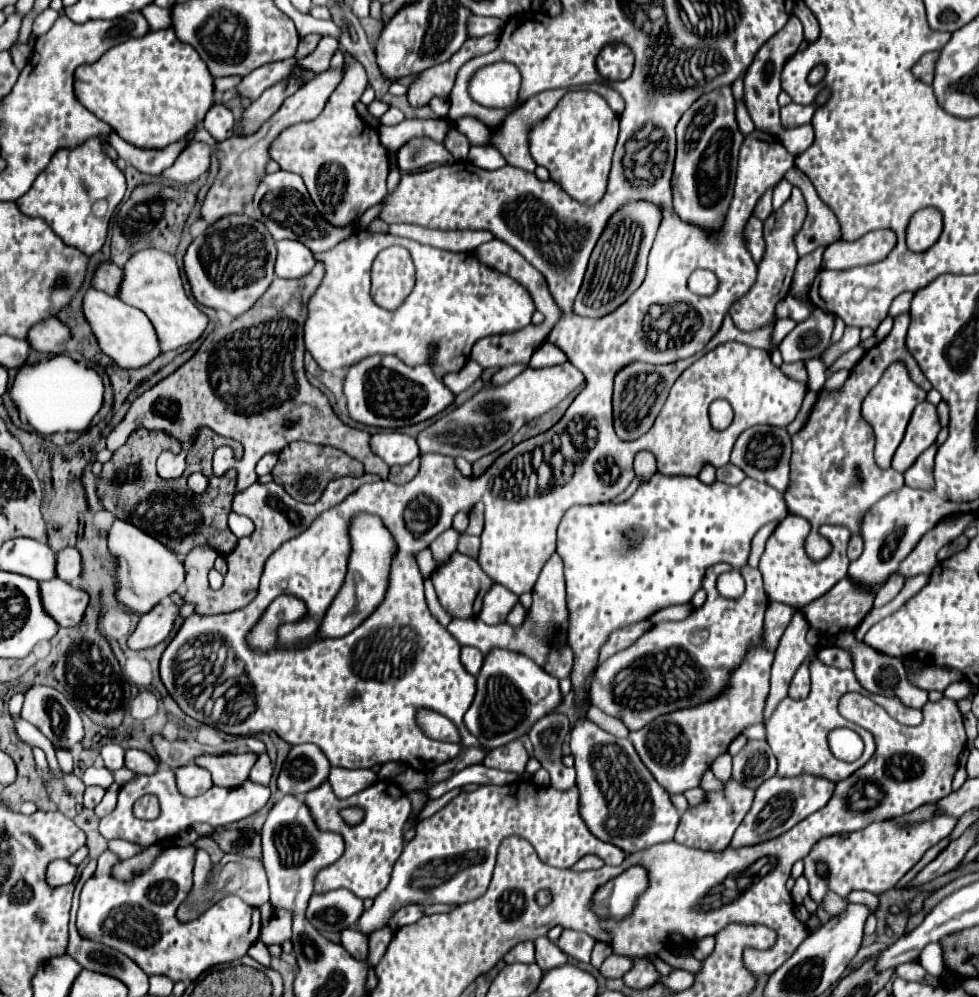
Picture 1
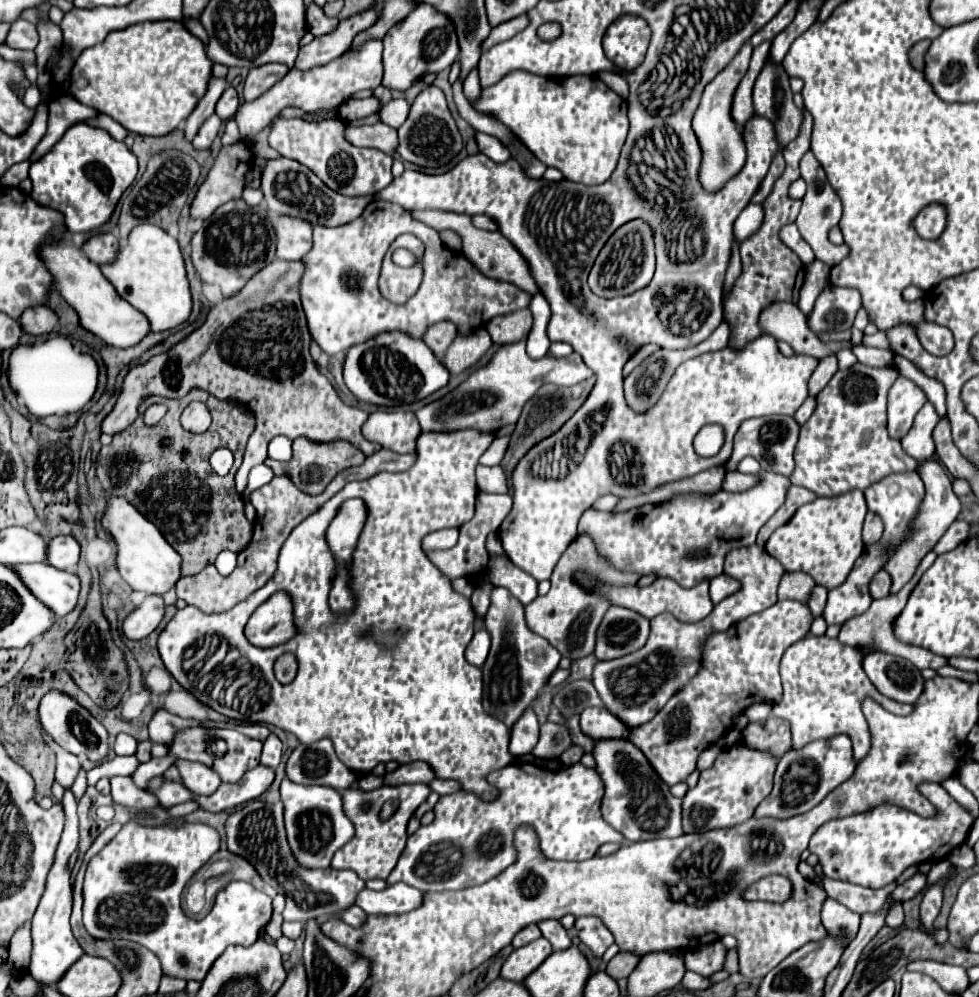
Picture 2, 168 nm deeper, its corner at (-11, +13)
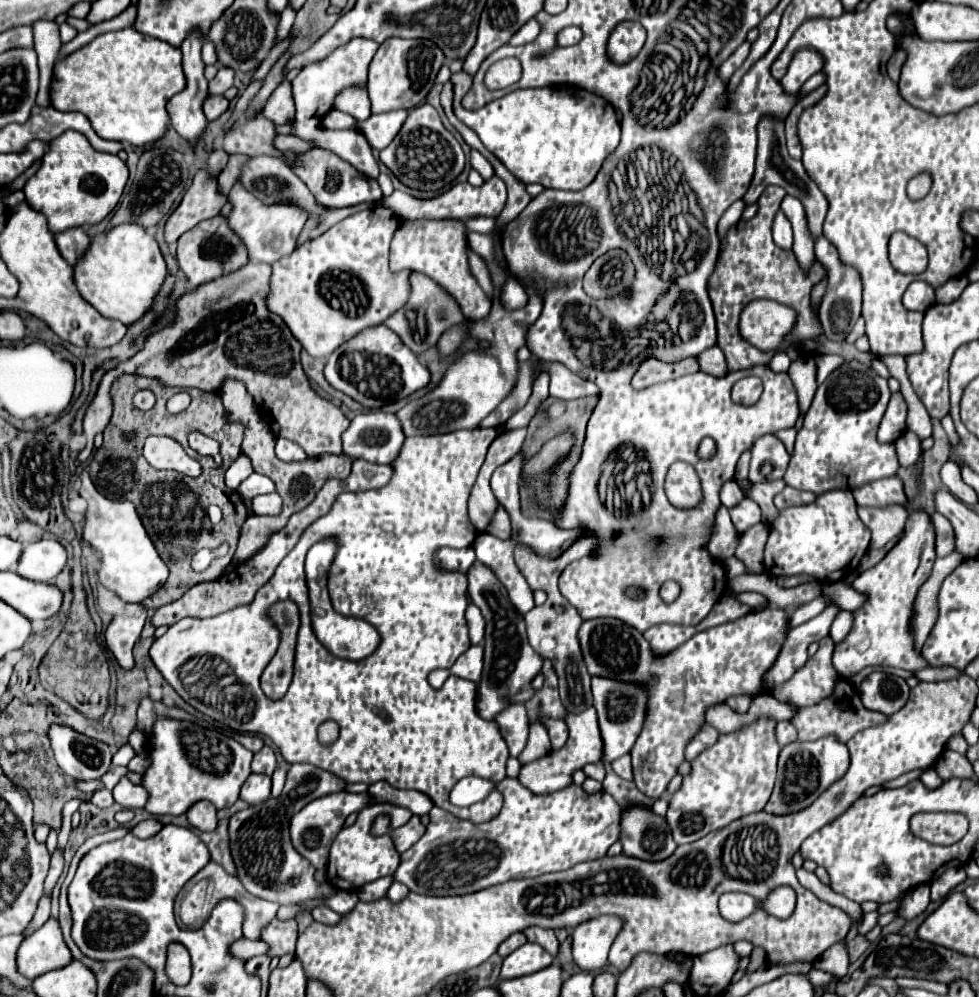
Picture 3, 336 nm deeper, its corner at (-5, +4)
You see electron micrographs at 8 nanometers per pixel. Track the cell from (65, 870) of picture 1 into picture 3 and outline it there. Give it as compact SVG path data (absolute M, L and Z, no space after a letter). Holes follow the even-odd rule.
M49 919L41 929L29 935L17 951L17 971L27 979L35 979L45 971L65 967L69 961L71 951L65 945L55 919Z

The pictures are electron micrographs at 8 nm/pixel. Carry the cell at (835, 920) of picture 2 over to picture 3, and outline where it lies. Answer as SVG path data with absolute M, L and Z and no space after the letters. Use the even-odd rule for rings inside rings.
M839 941L839 943L831 945L815 961L815 967L829 969L829 973L833 973L837 977L845 977L847 975L847 967L849 967L849 957L847 957L847 945L845 945L845 941Z

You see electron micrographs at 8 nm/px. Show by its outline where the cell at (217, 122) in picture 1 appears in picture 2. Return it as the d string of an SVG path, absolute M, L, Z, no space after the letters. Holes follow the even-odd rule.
M229 86L229 88L223 92L223 96L219 98L217 108L215 108L215 114L217 114L221 120L229 120L229 118L235 116L237 108L239 108L239 96L237 96L235 88Z

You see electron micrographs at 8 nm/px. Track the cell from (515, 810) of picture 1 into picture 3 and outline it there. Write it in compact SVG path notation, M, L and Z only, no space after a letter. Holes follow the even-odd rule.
M505 777L501 781L501 793L505 799L501 813L491 821L477 825L457 819L453 815L445 815L443 809L433 807L429 813L431 821L425 835L401 855L401 865L395 871L395 881L407 885L411 891L421 895L465 895L511 879L539 877L551 871L565 871L579 861L601 859L607 849L619 839L621 809L615 799L605 791L589 795L579 785L571 785L565 791L553 795L535 795L525 789L517 779Z

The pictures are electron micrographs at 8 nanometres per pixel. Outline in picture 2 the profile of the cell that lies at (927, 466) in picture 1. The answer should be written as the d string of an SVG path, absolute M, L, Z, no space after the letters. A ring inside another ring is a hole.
M929 458L929 460L921 462L919 468L917 468L917 472L919 472L921 480L925 482L927 494L925 494L925 500L923 500L923 504L921 504L921 508L919 508L917 518L913 520L913 536L909 536L909 538L895 550L895 554L889 558L889 562L885 564L885 570L887 570L887 572L891 574L891 578L893 578L893 588L891 588L891 592L897 592L903 584L907 584L907 582L911 580L911 574L915 572L919 560L935 546L935 542L945 534L945 530L951 526L951 522L957 520L957 516L959 516L959 512L961 512L961 500L959 500L959 496L953 492L953 482L951 482L951 478L949 478L949 474L947 474L947 468L945 468L939 460Z

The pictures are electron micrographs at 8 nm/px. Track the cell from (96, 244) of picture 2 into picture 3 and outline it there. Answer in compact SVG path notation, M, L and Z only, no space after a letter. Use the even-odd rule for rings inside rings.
M81 227L55 233L53 237L55 237L55 243L59 247L59 253L65 257L65 261L69 265L75 265L77 259L81 259L81 255L85 253L85 249L89 247L89 241L91 241Z

